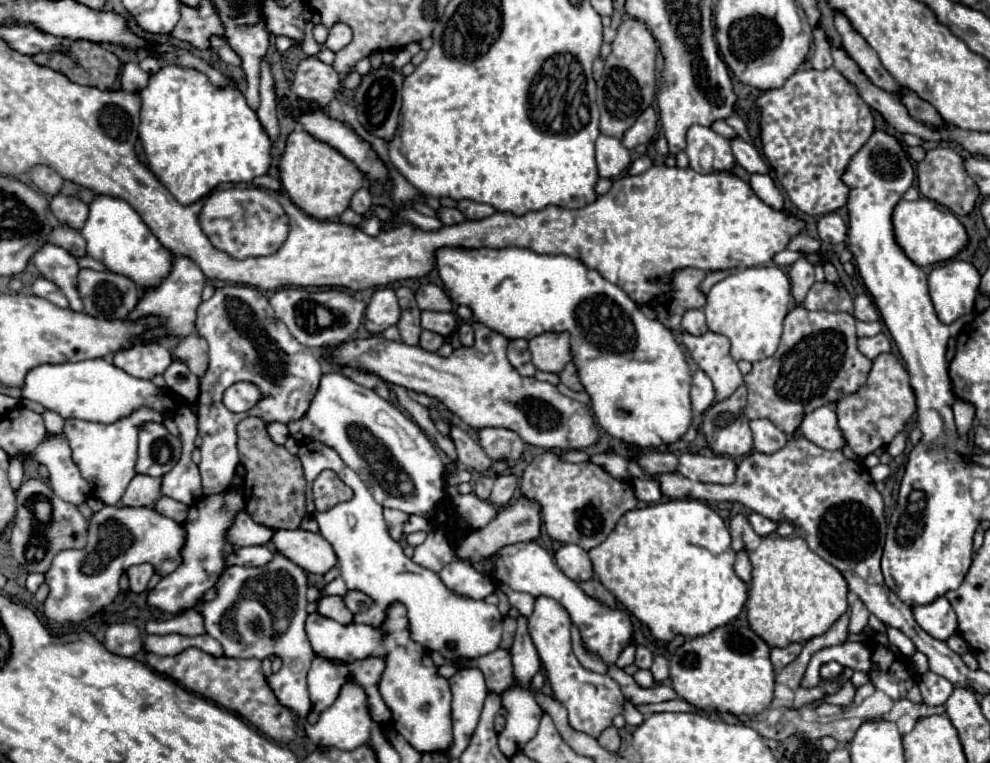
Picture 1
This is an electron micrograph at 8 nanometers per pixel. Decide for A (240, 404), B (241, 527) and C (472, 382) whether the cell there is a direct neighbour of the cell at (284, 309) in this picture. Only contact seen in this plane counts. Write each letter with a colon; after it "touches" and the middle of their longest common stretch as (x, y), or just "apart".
A: apart
B: apart
C: touches (340, 344)

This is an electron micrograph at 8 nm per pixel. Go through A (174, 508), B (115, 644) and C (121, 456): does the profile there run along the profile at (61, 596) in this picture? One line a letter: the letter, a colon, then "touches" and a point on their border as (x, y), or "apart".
A: touches (167, 516)
B: apart
C: touches (112, 505)

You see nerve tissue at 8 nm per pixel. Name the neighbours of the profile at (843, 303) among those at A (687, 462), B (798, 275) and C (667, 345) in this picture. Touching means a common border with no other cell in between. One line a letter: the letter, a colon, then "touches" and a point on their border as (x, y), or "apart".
A: apart
B: touches (807, 293)
C: apart

